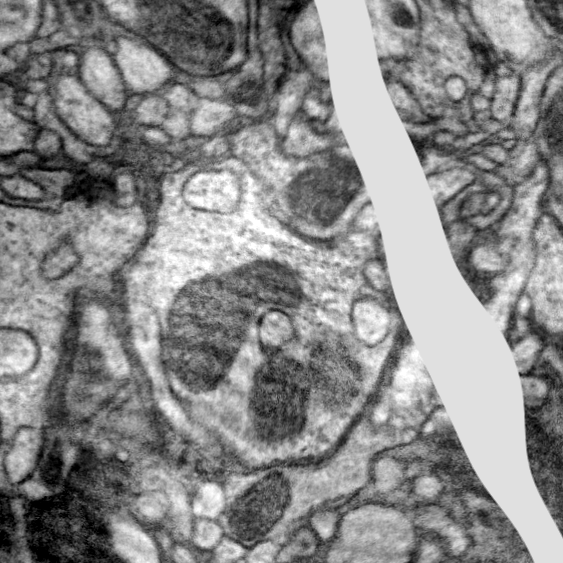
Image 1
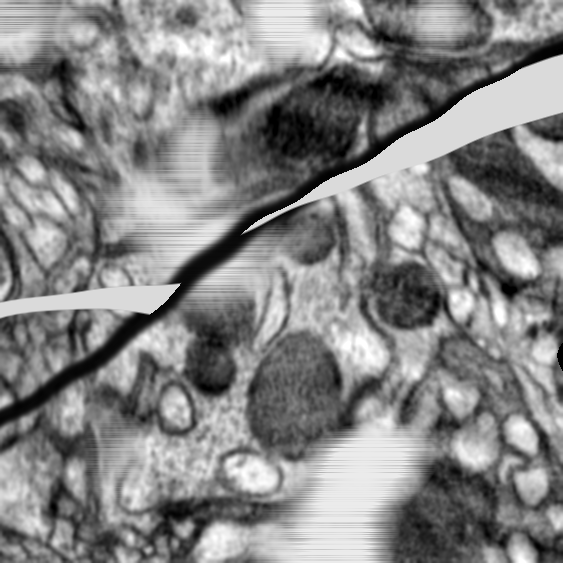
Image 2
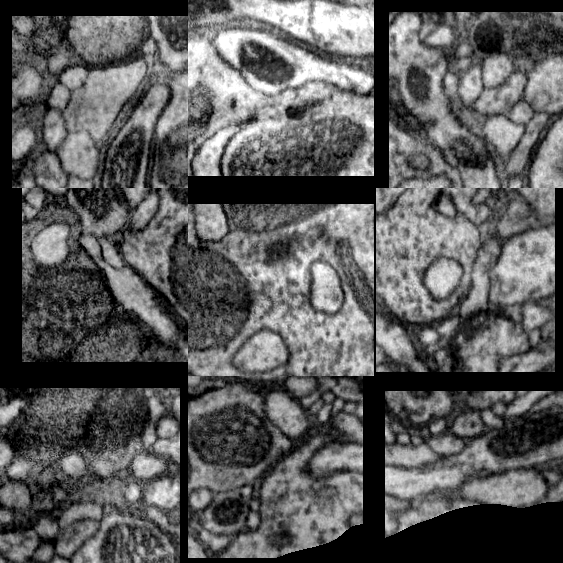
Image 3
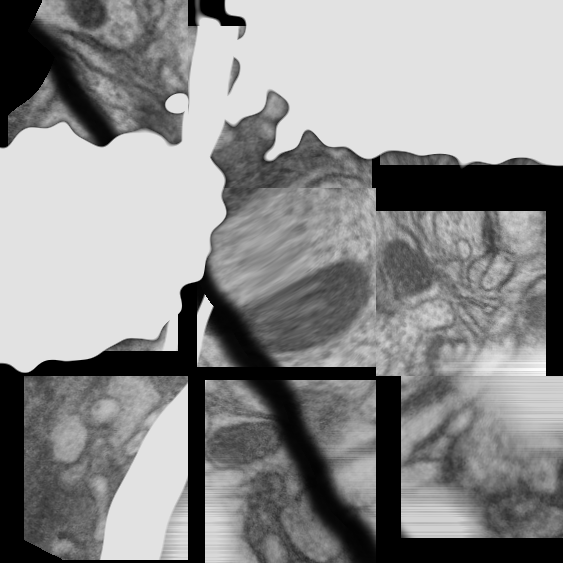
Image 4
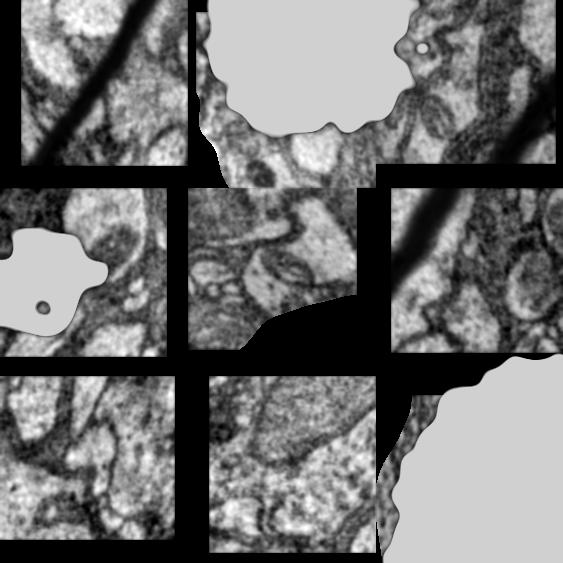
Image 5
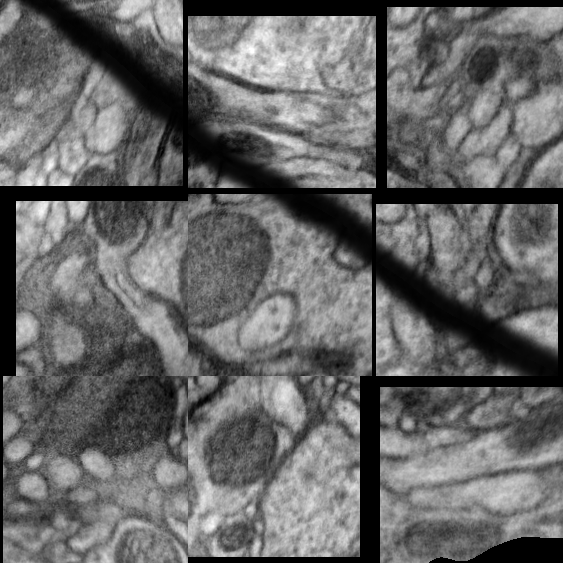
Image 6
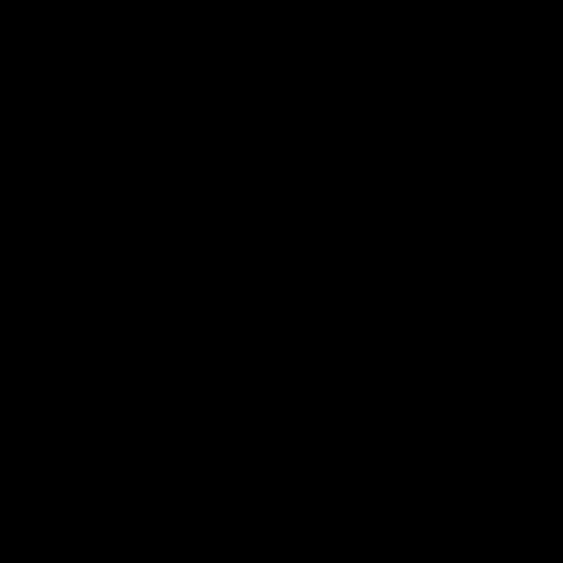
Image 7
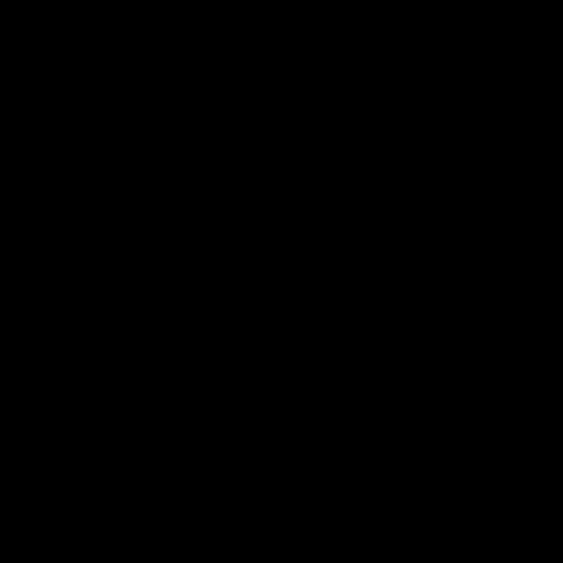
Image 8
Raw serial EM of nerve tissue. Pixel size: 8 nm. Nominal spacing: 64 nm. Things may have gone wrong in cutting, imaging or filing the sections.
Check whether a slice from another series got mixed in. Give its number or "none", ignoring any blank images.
5

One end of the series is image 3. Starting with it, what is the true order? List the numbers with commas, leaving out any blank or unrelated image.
3, 6, 2, 4, 1

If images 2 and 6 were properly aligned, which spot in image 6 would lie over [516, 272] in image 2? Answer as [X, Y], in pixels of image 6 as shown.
[13, 148]

